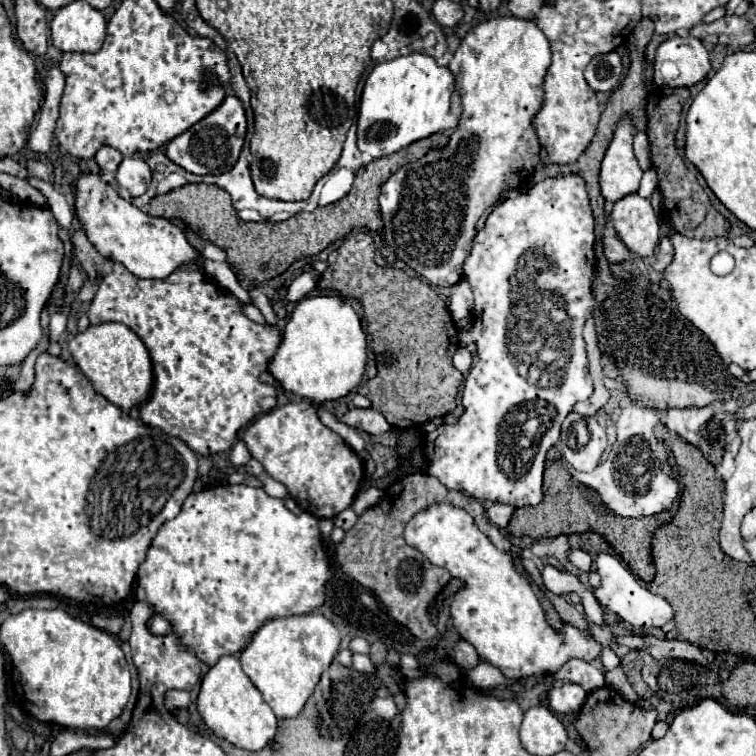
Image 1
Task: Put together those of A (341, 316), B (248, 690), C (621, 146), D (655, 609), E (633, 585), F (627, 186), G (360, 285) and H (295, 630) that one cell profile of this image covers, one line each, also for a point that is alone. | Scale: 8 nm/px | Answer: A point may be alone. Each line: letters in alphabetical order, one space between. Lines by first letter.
A
B
C F
D E
G
H

